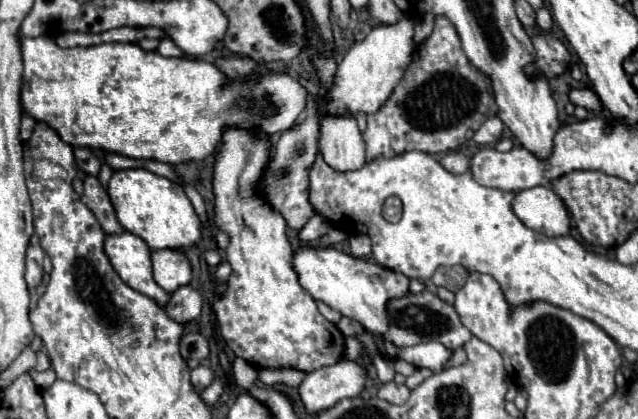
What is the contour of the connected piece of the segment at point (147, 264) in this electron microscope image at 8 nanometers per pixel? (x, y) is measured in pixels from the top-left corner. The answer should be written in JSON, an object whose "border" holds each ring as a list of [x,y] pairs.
{"border":[[[131,232],[105,236],[105,254],[127,286],[157,300],[161,306],[167,304],[169,294],[157,286],[151,274],[151,250],[139,236]]]}

